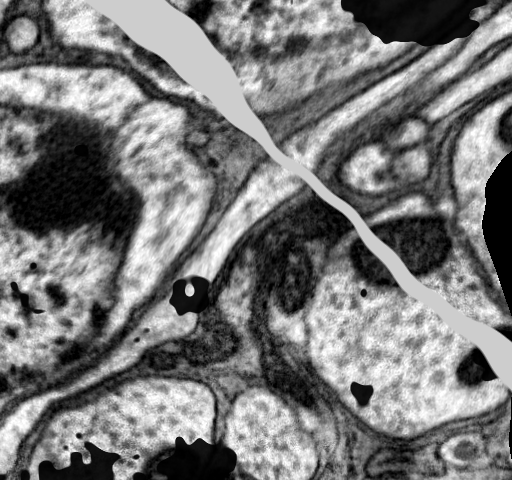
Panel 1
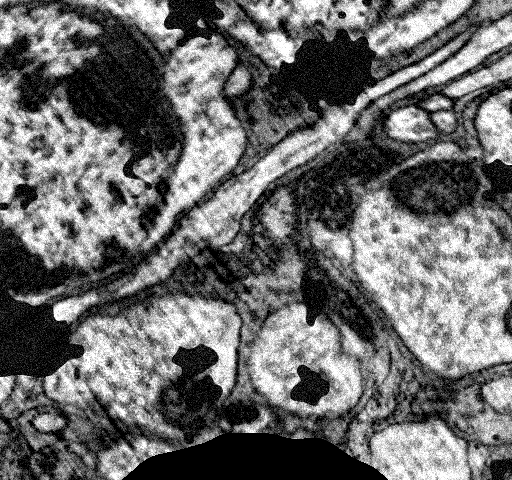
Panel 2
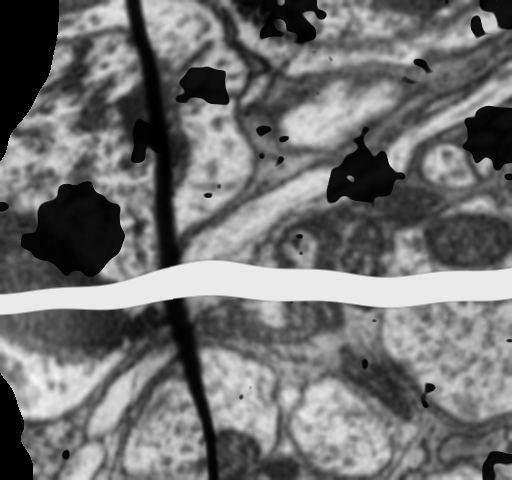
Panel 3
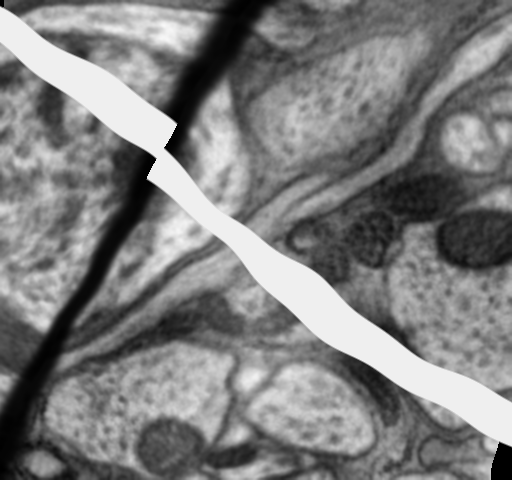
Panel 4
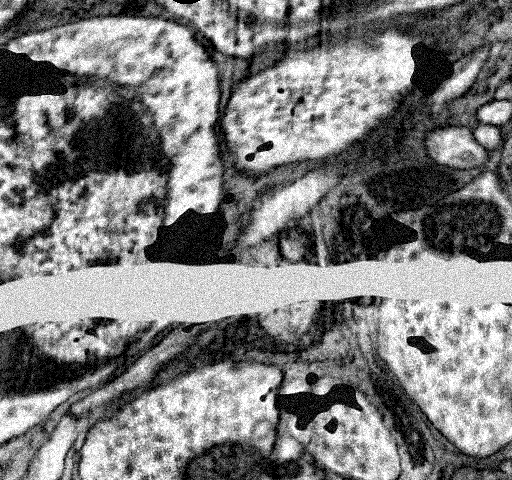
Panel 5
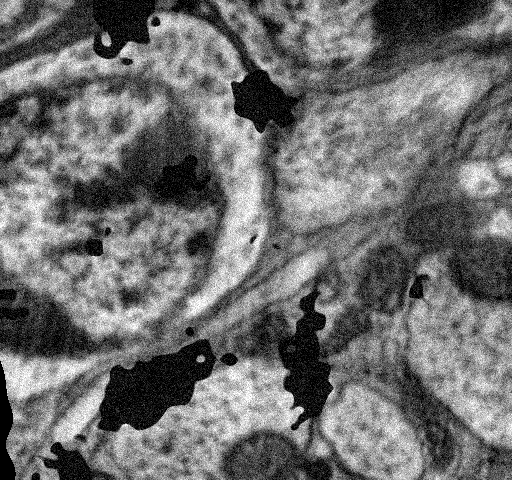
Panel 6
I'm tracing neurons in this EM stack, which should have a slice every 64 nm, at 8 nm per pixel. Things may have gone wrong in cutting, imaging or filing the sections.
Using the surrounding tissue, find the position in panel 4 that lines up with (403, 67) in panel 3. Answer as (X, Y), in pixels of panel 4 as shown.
(401, 31)

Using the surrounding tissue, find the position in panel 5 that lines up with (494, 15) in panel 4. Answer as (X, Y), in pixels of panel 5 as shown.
(467, 45)

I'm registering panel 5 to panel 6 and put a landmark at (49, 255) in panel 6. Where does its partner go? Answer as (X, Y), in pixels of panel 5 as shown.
(12, 242)

